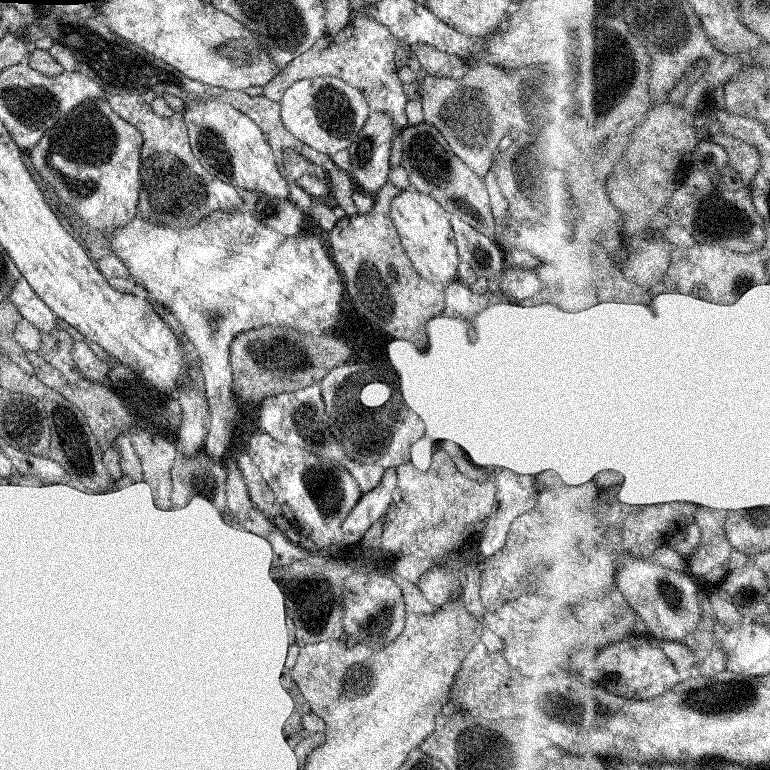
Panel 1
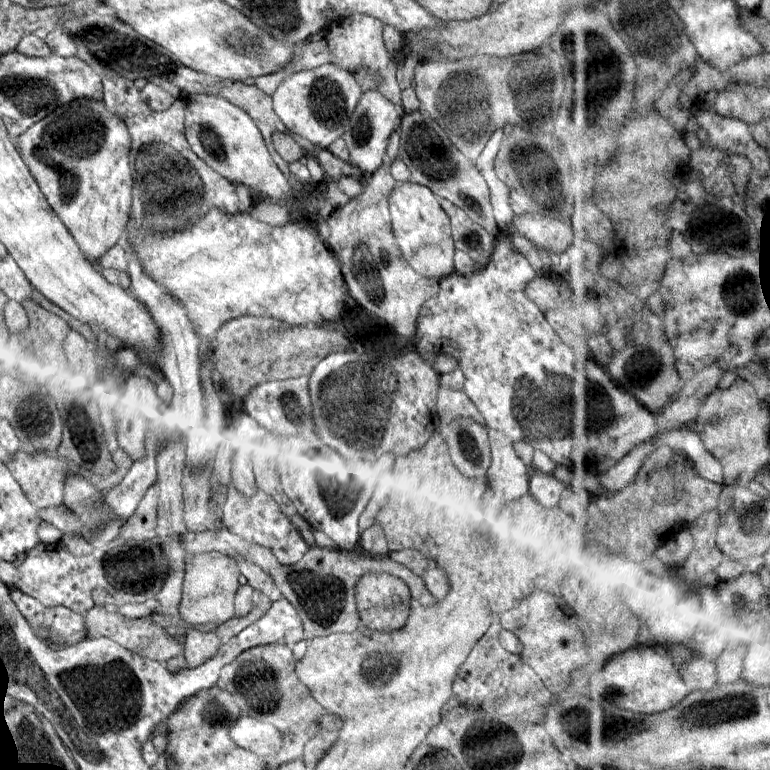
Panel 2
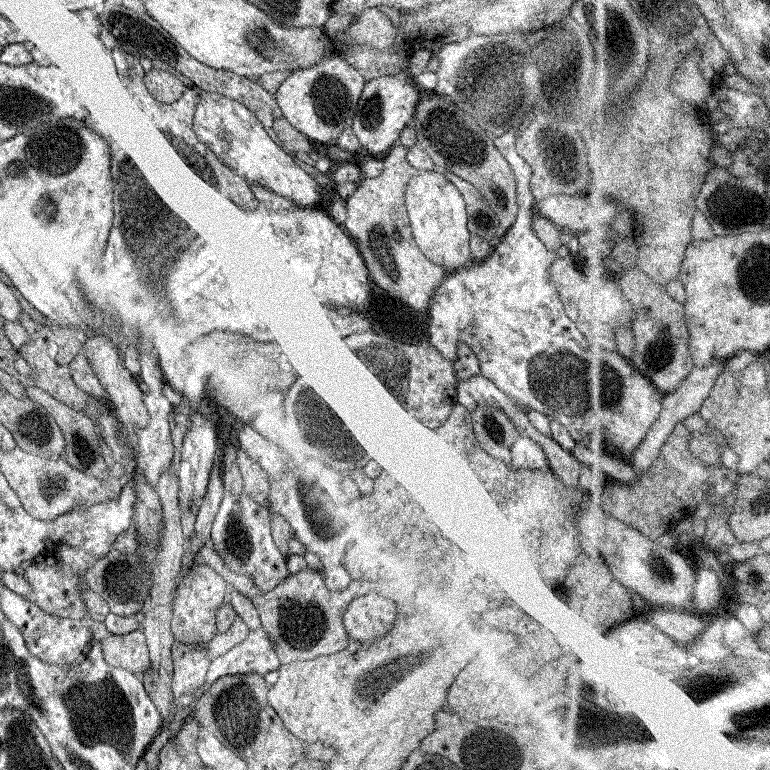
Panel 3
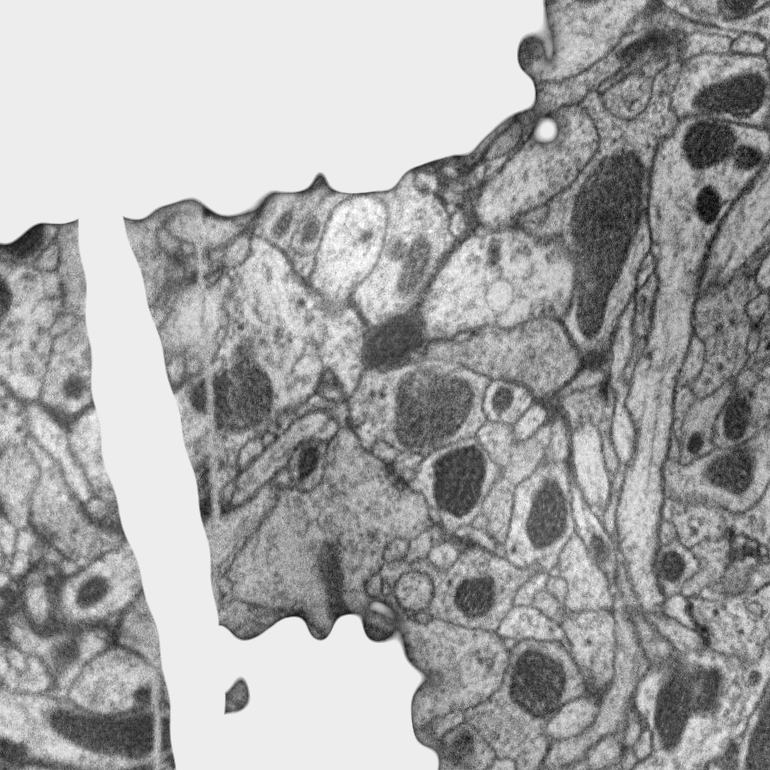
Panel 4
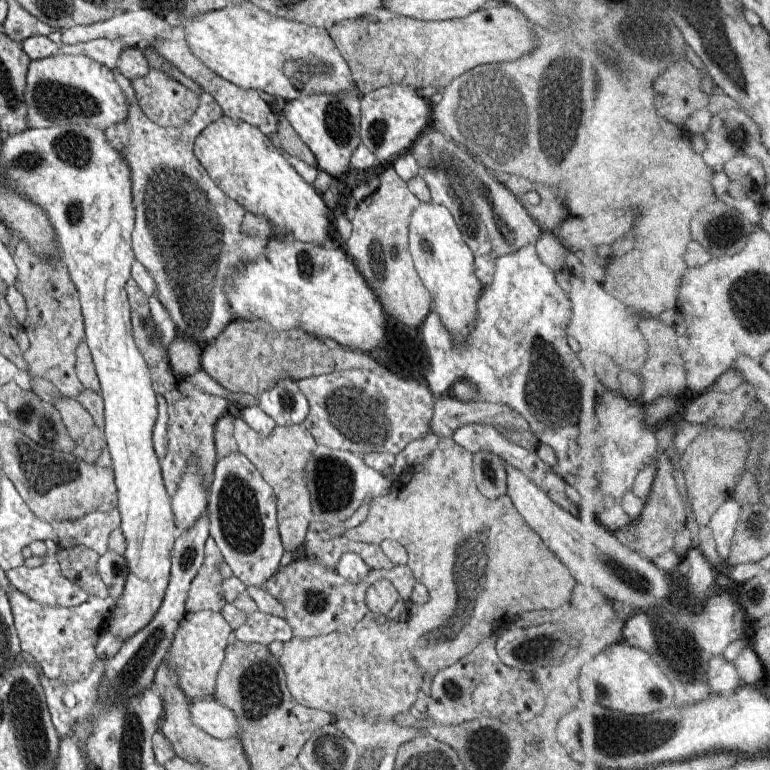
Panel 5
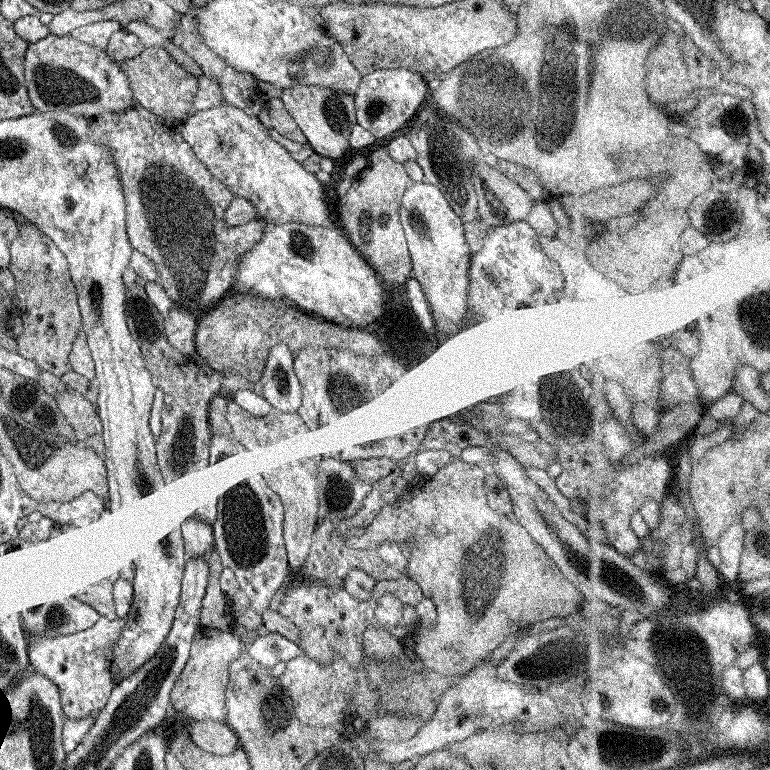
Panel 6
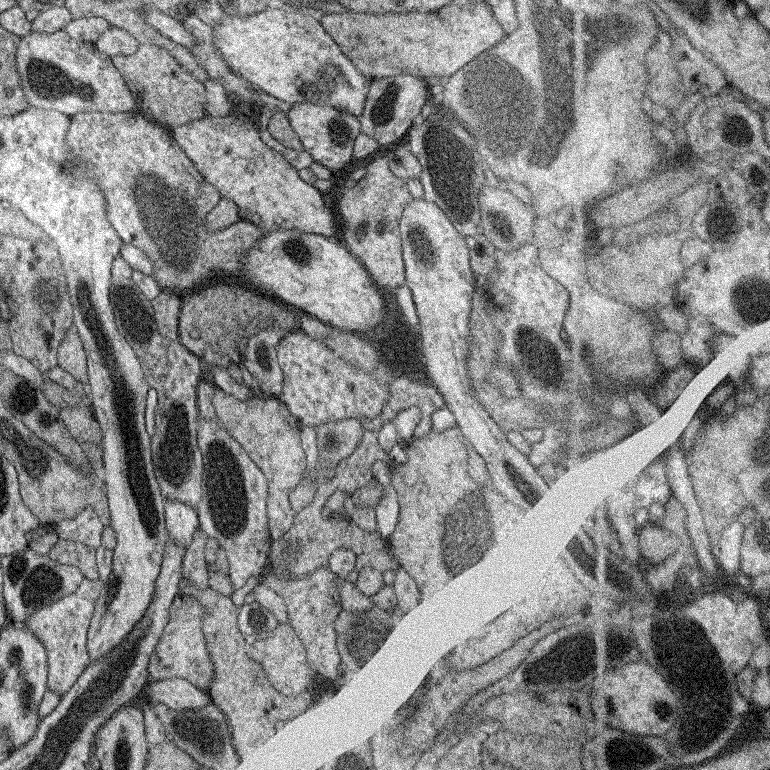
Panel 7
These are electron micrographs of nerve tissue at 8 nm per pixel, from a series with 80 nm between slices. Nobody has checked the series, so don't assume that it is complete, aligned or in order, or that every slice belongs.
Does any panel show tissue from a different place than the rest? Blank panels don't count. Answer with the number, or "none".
none

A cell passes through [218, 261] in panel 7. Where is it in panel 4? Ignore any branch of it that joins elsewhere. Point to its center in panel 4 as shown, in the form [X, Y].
[601, 218]

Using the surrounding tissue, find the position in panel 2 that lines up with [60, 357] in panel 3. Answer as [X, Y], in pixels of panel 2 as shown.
[54, 336]

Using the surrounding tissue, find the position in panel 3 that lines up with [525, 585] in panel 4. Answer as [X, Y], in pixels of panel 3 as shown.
[253, 615]

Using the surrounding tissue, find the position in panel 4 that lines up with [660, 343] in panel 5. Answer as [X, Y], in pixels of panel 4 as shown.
[70, 350]

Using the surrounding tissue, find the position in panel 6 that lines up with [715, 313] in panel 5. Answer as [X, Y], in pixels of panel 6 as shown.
[722, 328]

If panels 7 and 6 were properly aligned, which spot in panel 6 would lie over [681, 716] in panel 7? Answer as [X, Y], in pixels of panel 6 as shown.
[674, 713]

